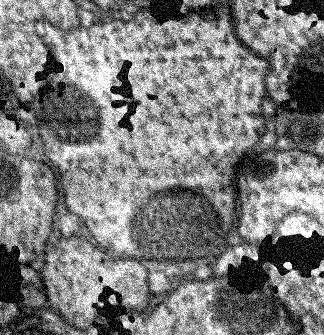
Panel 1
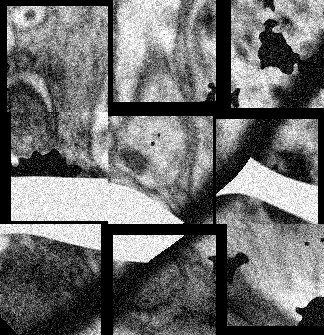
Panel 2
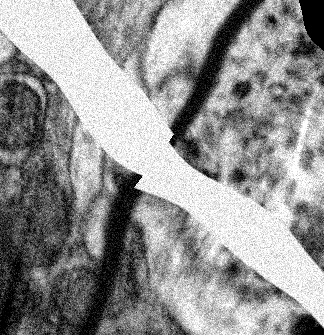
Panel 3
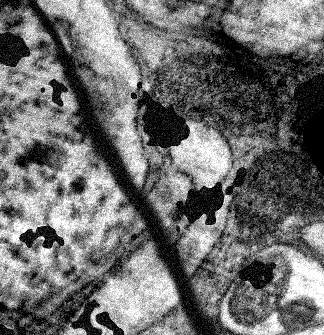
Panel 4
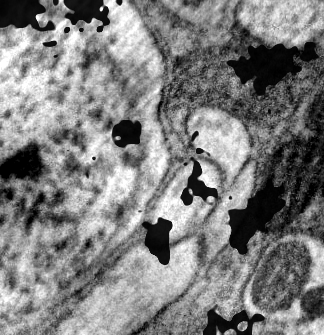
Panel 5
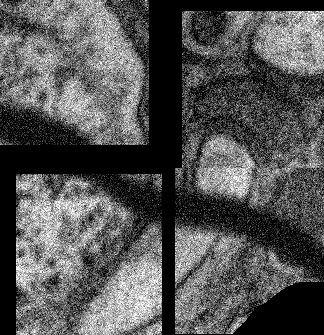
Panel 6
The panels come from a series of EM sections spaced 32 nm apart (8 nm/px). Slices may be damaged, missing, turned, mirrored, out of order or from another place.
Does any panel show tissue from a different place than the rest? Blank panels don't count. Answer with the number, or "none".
1

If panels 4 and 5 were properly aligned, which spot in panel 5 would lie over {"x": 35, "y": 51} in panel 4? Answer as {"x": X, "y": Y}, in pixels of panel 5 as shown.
{"x": 25, "y": 56}

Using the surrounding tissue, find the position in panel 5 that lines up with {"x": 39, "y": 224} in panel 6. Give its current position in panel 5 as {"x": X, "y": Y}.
{"x": 14, "y": 249}

